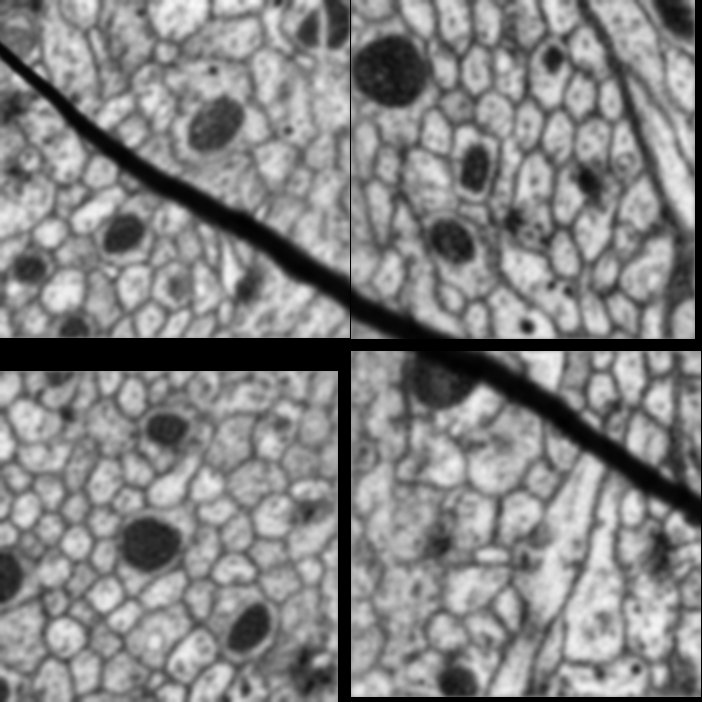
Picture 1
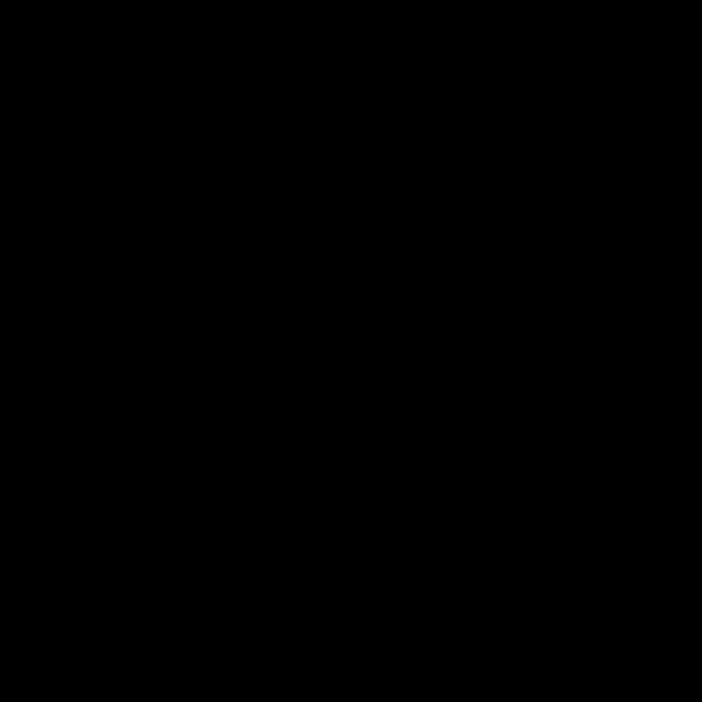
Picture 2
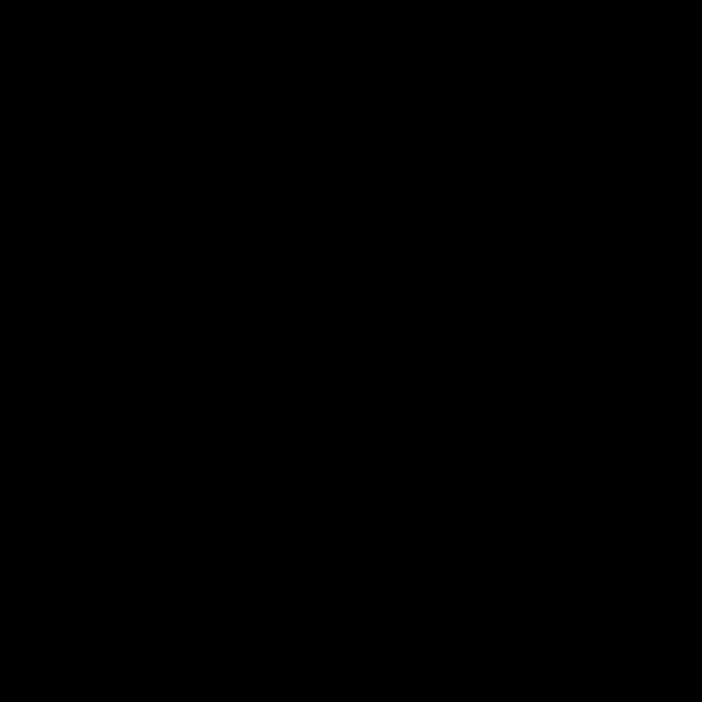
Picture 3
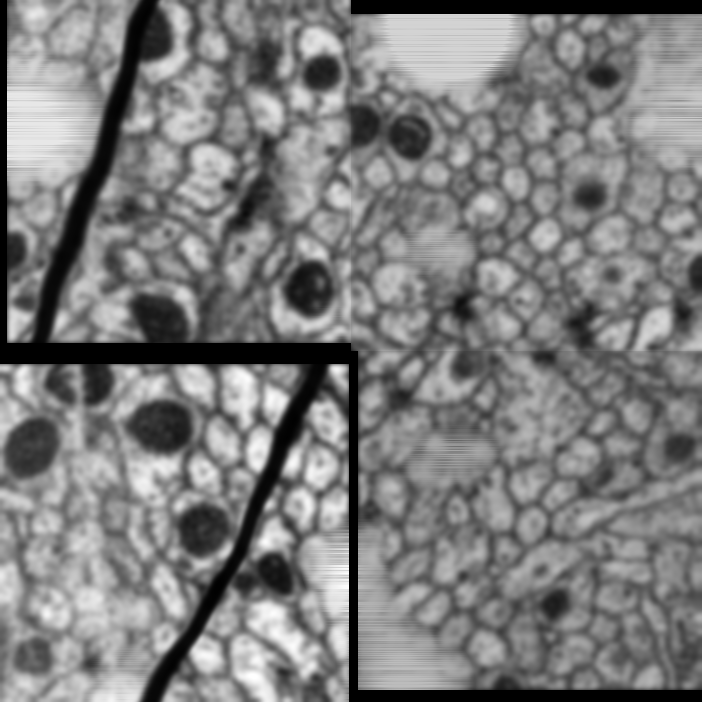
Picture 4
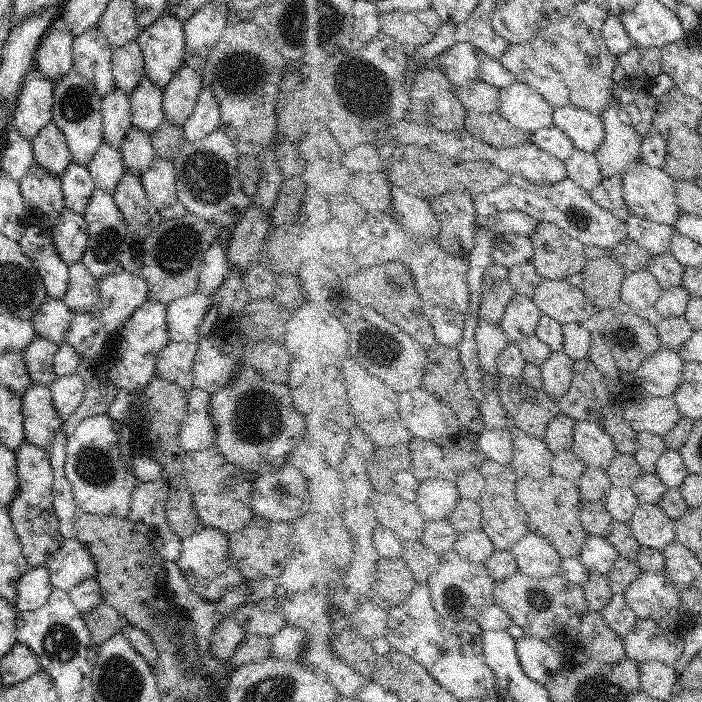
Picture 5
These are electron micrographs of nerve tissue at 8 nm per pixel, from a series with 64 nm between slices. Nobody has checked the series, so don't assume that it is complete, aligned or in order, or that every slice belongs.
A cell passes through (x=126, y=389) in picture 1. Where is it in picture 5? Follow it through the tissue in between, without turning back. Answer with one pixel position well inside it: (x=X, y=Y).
(x=556, y=372)

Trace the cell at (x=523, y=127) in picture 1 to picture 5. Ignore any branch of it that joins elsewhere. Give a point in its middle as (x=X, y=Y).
(x=104, y=169)

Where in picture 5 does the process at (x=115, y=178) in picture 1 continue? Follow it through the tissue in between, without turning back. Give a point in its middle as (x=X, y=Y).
(x=582, y=168)

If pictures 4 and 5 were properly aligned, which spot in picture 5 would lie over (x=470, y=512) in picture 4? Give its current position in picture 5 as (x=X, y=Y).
(x=638, y=156)

